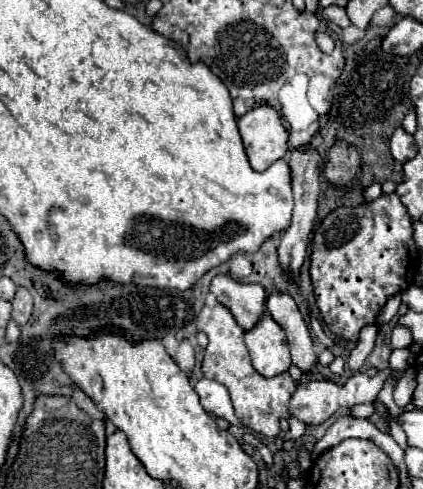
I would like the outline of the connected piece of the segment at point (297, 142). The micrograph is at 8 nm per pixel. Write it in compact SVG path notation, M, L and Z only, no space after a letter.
M317 121L315 125L311 125L311 129L307 129L307 131L301 131L301 133L297 133L297 135L289 135L289 149L307 145L307 143L311 141L313 133L317 133L317 131L319 131L319 121Z

